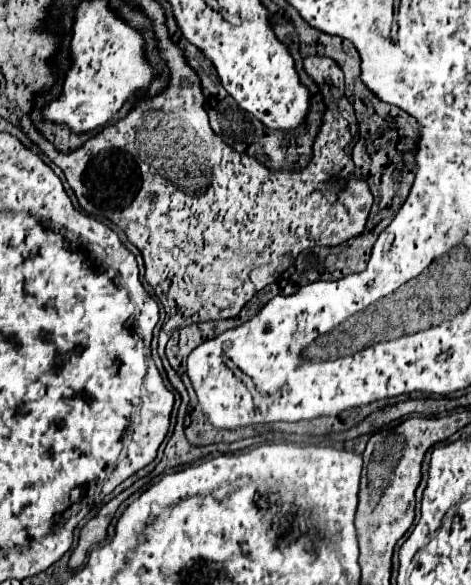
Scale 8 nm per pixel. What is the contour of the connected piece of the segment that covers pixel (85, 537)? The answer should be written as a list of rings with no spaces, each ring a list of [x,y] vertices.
[[[128,491],[116,495],[110,503],[106,503],[106,505],[100,509],[100,513],[98,513],[94,519],[90,519],[90,521],[84,525],[84,529],[80,531],[80,543],[78,543],[78,547],[74,549],[74,553],[72,553],[70,561],[68,561],[68,567],[70,567],[70,569],[78,569],[78,567],[84,563],[90,547],[96,545],[96,543],[102,543],[102,541],[108,537],[108,527],[110,527],[110,523],[112,523],[112,519],[114,519],[118,507],[126,501],[126,497],[128,497]]]

